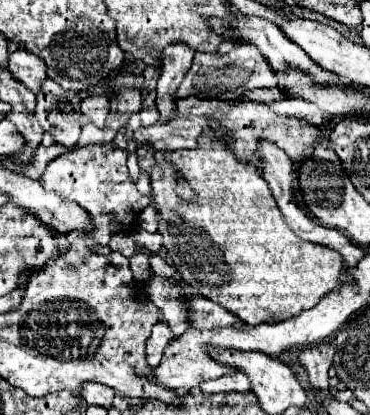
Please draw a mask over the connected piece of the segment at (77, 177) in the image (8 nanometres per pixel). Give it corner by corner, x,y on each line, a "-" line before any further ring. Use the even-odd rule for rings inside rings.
113,143
87,145
53,159
41,175
41,185
47,191
57,191
63,199
77,203
91,215
93,229
89,235
97,245
107,245
115,233
135,231
137,215
151,205
151,197
137,191
135,181
127,171
127,151
115,147

